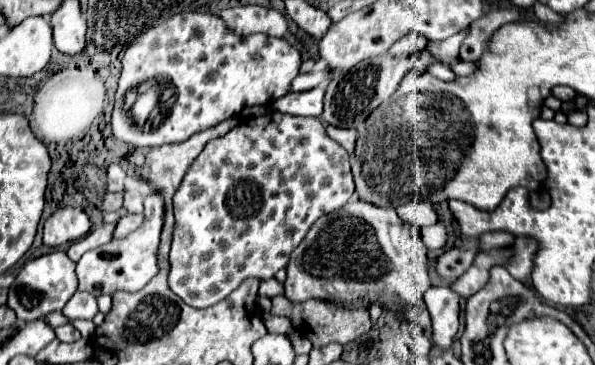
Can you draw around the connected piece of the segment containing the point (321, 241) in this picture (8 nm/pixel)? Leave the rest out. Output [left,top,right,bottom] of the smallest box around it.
[285,198,429,332]

